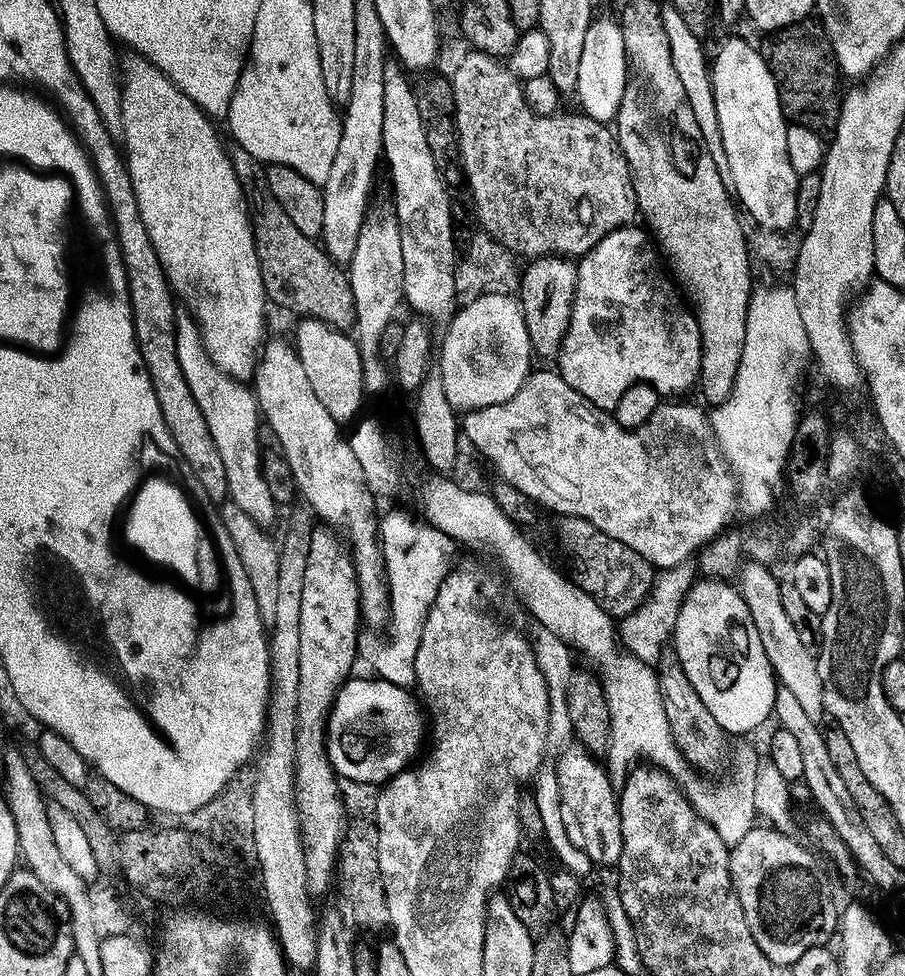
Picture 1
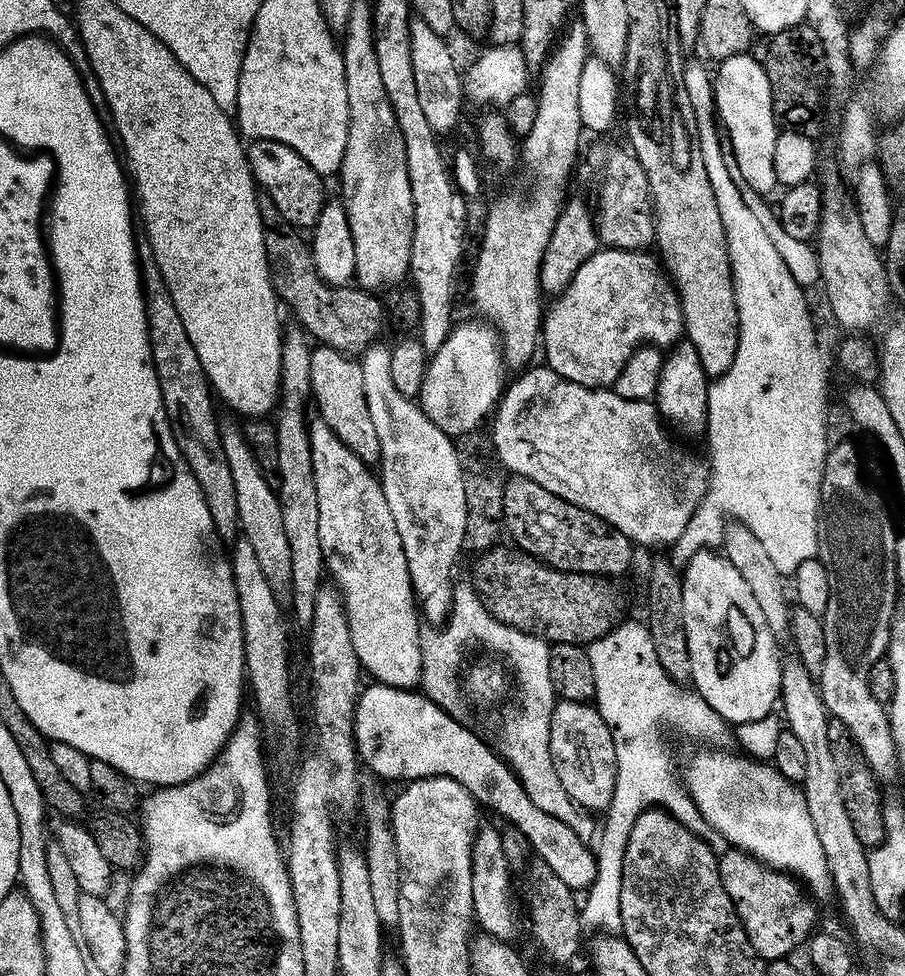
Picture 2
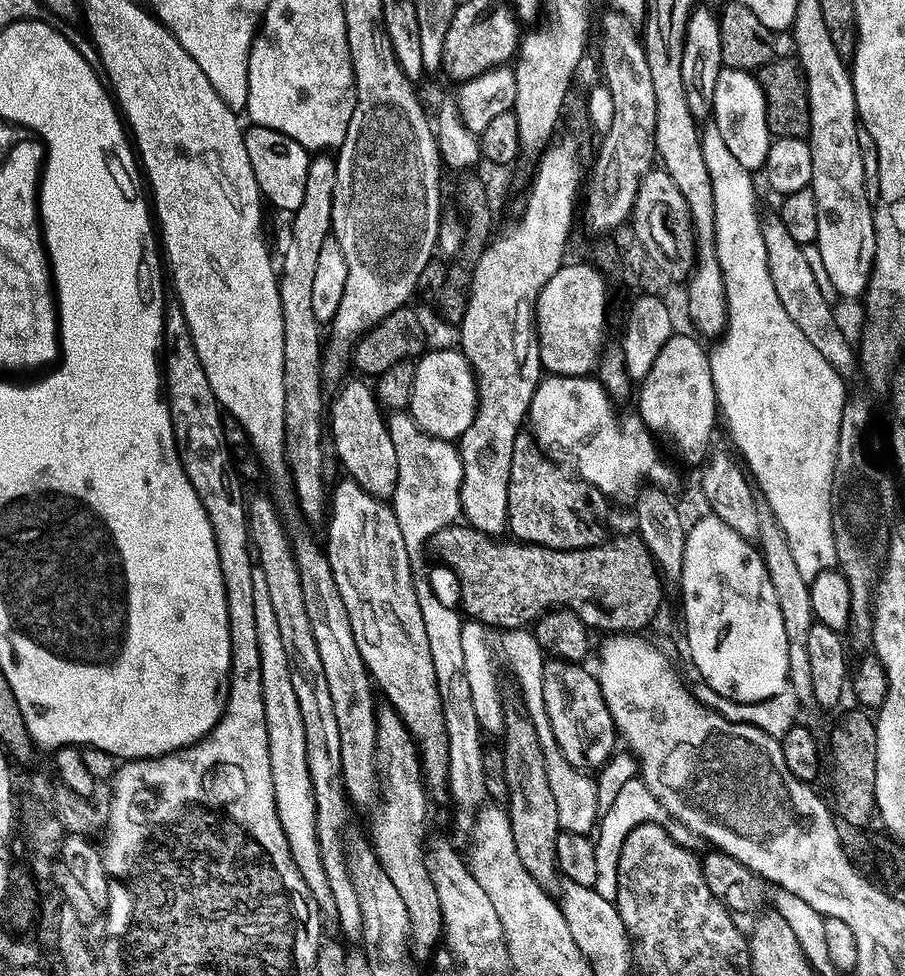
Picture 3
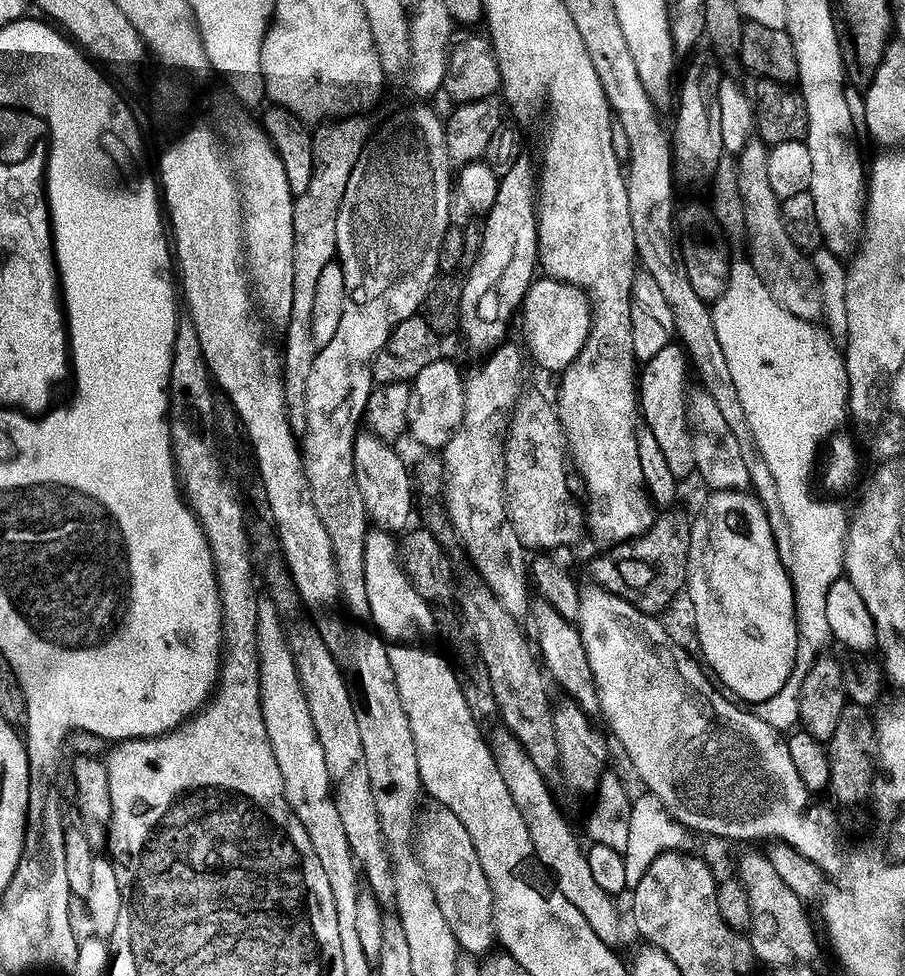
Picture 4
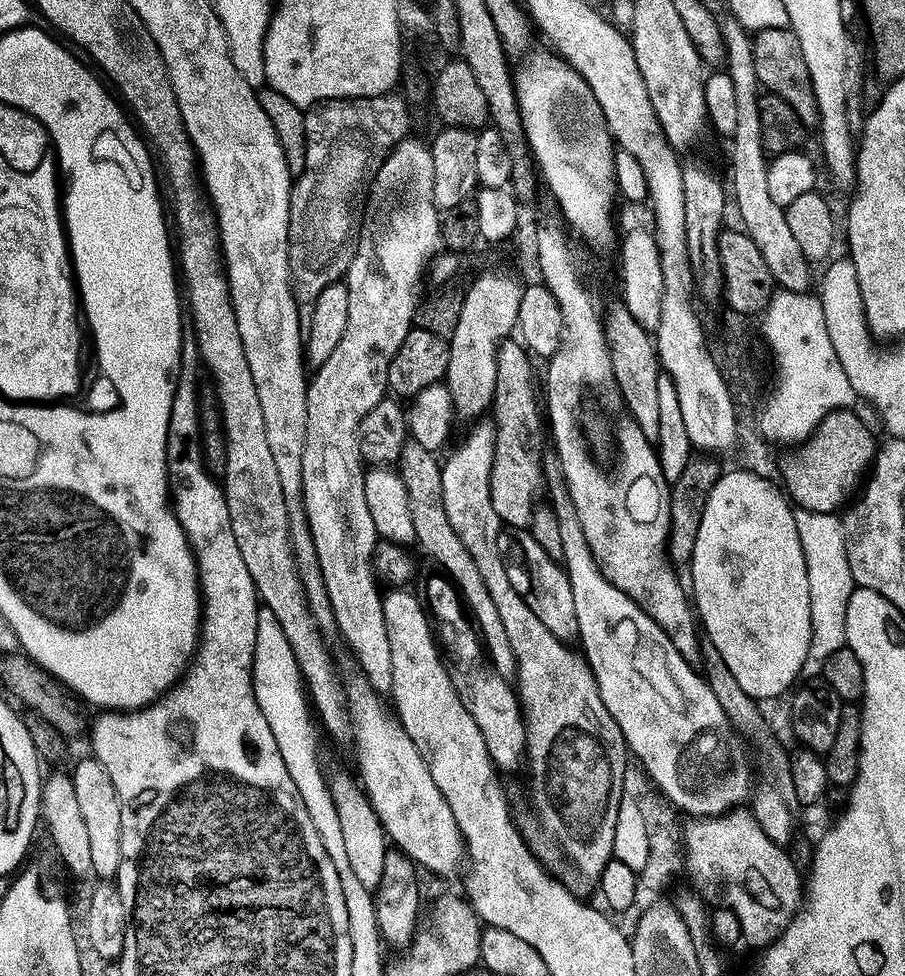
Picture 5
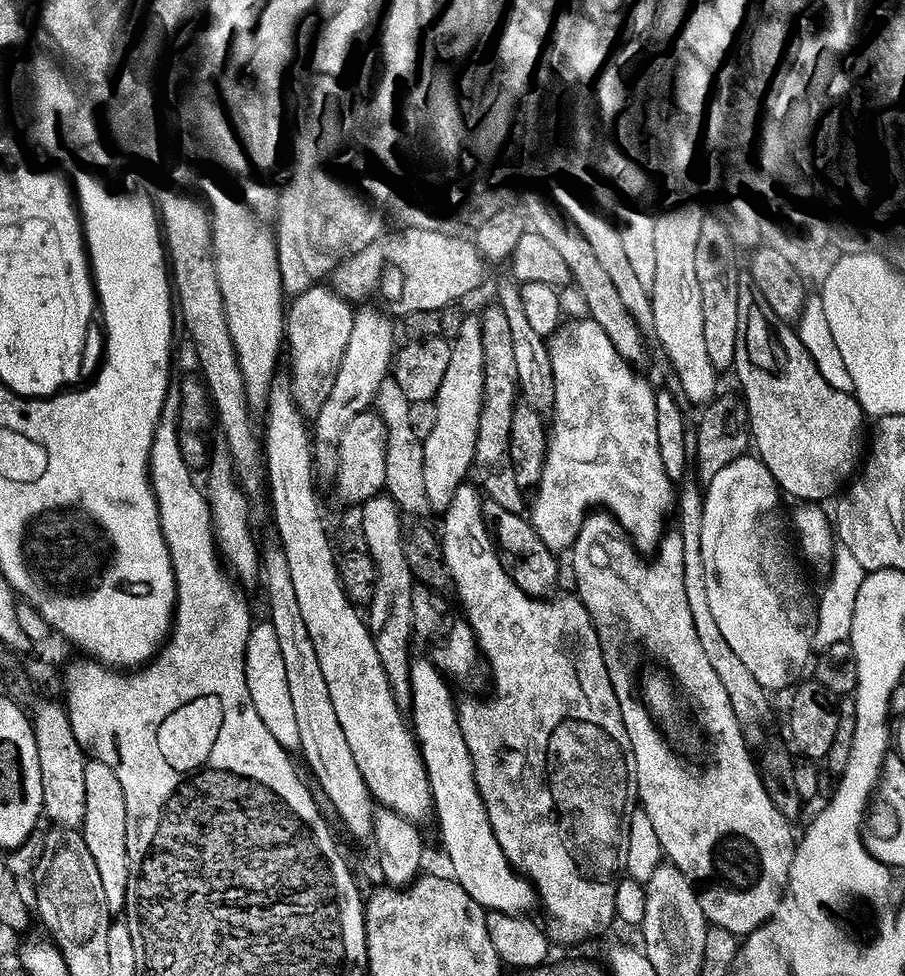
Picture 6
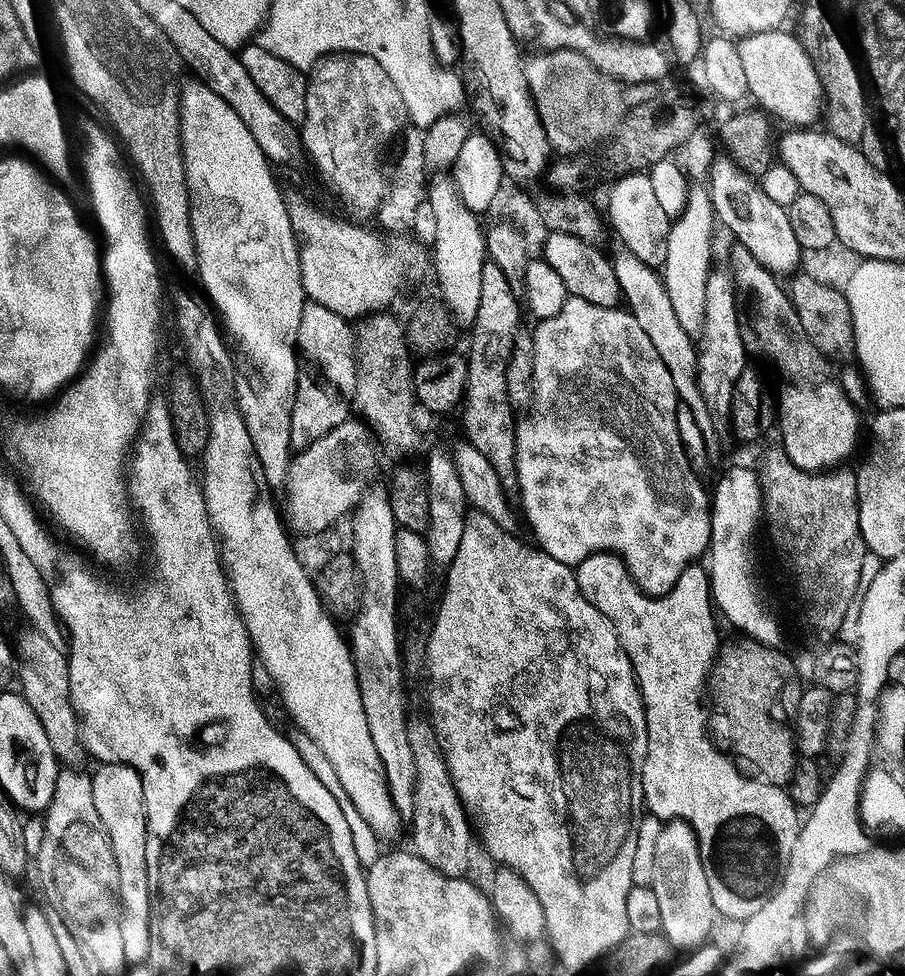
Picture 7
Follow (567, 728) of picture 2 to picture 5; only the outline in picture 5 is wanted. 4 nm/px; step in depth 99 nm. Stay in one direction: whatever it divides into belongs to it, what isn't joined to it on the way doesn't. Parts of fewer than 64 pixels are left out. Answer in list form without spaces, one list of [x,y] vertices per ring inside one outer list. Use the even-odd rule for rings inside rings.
[[[501,527],[496,535],[498,542],[498,558],[502,558],[502,566],[506,570],[506,578],[510,578],[510,586],[534,610],[538,622],[546,626],[559,640],[575,641],[578,637],[578,618],[574,614],[574,594],[570,591],[570,578],[564,571],[561,561],[550,558],[546,550],[532,536],[528,528]]]

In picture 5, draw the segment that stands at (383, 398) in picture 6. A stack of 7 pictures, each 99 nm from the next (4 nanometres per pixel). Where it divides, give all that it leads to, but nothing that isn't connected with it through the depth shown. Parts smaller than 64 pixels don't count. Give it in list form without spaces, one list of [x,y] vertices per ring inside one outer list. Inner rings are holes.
[[[411,442],[406,443],[400,451],[398,471],[406,488],[406,502],[409,503],[415,543],[420,544],[421,550],[432,558],[433,562],[436,563],[433,565],[437,569],[444,571],[455,582],[456,589],[460,592],[460,599],[464,601],[467,611],[482,637],[482,644],[486,649],[487,658],[497,674],[507,678],[515,677],[516,659],[514,658],[514,650],[508,638],[506,626],[502,626],[502,618],[498,615],[498,608],[494,606],[494,600],[490,598],[490,590],[486,590],[486,582],[482,582],[482,574],[478,574],[478,566],[475,564],[474,558],[470,558],[470,550],[466,550],[462,538],[458,538],[458,534],[454,534],[454,526],[450,526],[450,518],[446,518],[446,506],[442,502],[442,474],[440,473],[442,464],[439,459],[437,461],[436,459],[438,459],[437,453],[427,452],[422,446]]]

